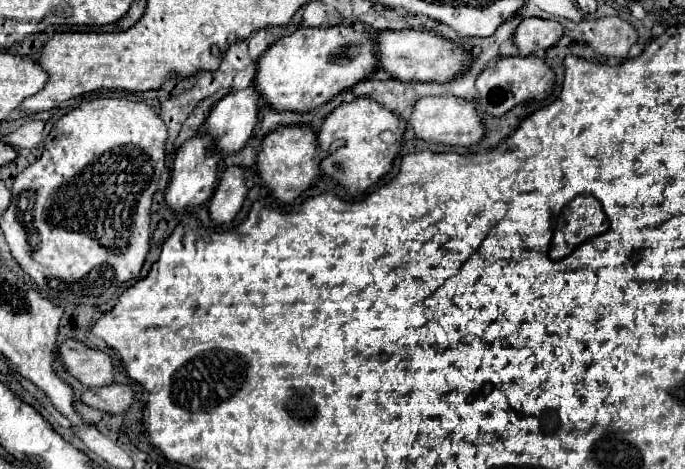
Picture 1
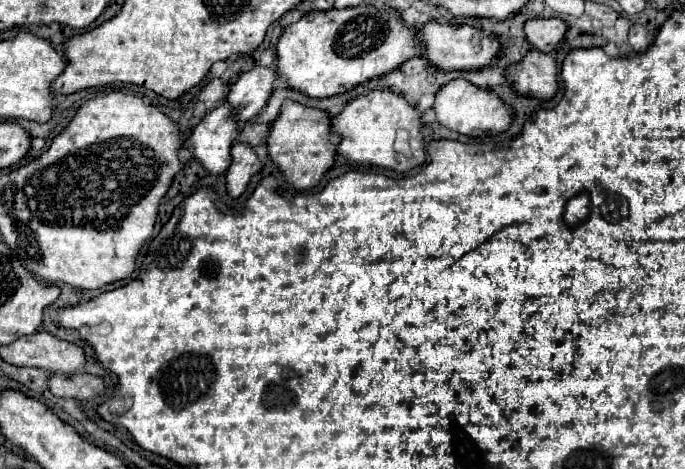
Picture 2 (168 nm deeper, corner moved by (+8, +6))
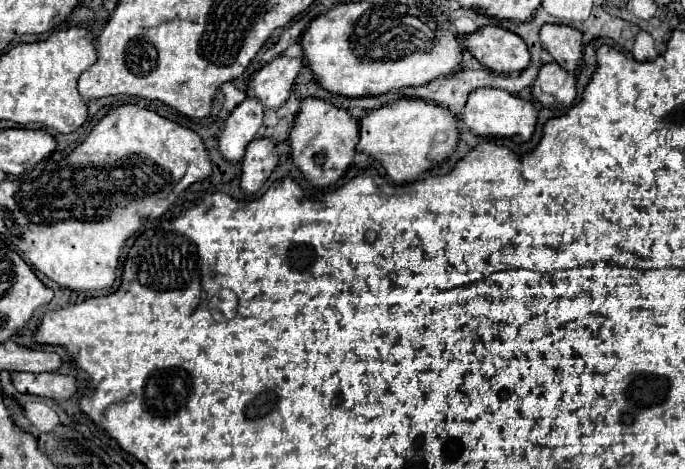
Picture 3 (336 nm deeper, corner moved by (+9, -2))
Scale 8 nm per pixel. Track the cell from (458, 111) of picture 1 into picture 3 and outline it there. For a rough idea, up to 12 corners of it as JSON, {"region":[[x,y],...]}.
{"region":[[478,88],[460,122],[472,134],[534,134],[538,108],[510,92]]}

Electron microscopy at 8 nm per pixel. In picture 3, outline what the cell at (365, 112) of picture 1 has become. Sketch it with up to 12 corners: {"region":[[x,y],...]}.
{"region":[[396,100],[360,120],[358,152],[394,182],[440,166],[458,118]]}

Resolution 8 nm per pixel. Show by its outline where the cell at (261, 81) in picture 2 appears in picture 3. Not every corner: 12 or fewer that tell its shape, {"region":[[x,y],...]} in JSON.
{"region":[[278,56],[250,82],[250,96],[280,108],[304,60]]}

